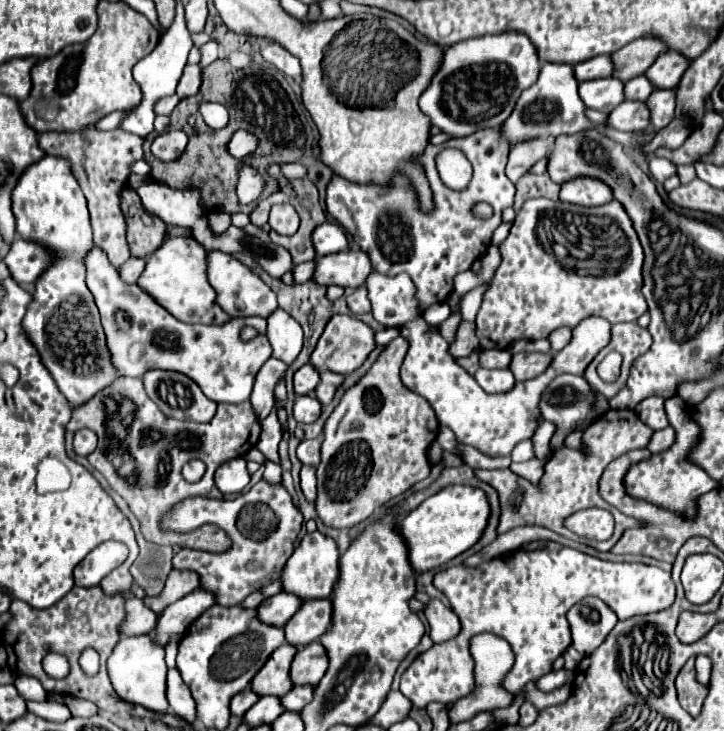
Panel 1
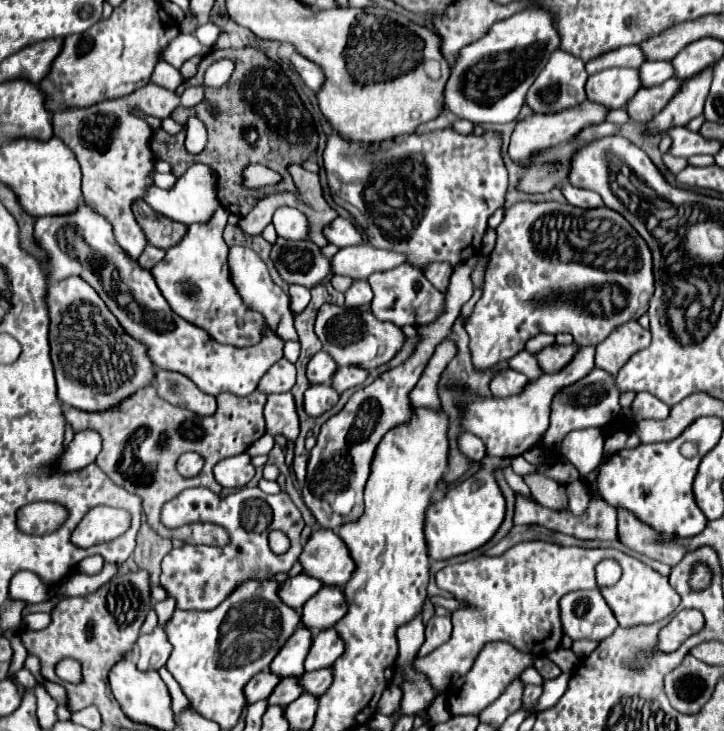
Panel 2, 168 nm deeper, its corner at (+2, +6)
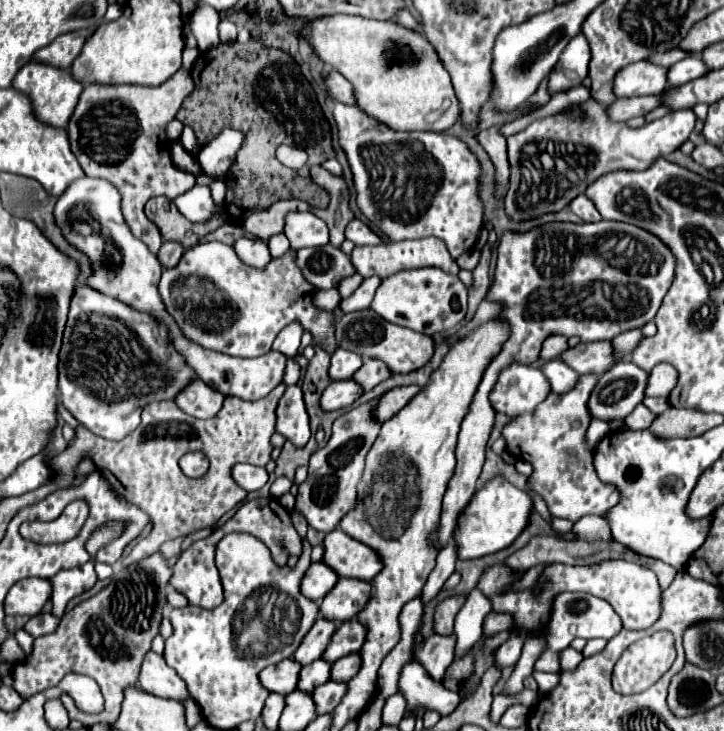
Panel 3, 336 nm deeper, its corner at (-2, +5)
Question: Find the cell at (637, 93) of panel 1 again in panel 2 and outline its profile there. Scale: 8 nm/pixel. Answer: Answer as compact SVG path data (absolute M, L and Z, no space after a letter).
M644 62L638 68L638 72L640 72L640 82L646 88L658 86L674 76L674 68L670 66L670 62Z

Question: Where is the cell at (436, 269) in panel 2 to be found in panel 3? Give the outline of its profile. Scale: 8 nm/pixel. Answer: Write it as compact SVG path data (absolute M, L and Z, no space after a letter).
M426 237L426 239L414 239L414 241L396 241L396 243L380 243L374 247L356 247L352 251L352 263L356 267L356 271L362 277L390 277L398 271L404 269L416 269L416 267L440 267L446 273L456 275L460 271L460 267L456 265L456 261L450 257L444 241L436 239L436 237Z

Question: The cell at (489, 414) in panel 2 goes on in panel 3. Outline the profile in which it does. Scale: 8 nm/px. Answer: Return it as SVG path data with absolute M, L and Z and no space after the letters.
M582 375L576 389L566 395L550 393L532 413L512 419L502 431L508 451L532 465L532 475L528 477L526 487L546 501L552 517L570 519L572 523L584 515L604 517L604 513L620 501L620 491L614 485L604 485L604 481L596 477L592 451L586 441L586 429L592 419L586 403L596 381L596 375Z

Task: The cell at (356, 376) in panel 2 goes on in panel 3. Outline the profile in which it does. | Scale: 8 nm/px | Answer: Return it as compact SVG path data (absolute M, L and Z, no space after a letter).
M366 359L362 369L354 375L354 379L364 387L364 391L374 389L378 383L386 381L388 377L392 377L392 371L380 359Z

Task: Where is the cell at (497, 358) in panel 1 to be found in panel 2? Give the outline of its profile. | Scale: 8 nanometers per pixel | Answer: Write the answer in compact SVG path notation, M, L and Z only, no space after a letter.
M526 350L518 352L516 356L512 356L512 360L508 360L508 366L518 370L518 372L522 372L522 374L526 374L530 380L534 380L534 378L538 378L542 374L542 370L538 368L536 358L532 354L528 354Z

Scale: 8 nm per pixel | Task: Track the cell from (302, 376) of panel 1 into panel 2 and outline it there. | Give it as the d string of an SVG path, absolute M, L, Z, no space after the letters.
M318 352L308 362L306 376L308 376L310 384L324 384L324 382L330 382L332 380L334 370L336 370L336 362L326 352Z

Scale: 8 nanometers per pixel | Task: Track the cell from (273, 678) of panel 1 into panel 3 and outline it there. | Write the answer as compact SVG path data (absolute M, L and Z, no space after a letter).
M320 617L320 619L314 623L314 627L308 631L308 635L304 637L302 645L296 649L294 659L296 659L298 663L302 663L302 665L308 665L308 663L320 659L322 653L324 653L324 649L326 649L328 643L330 643L330 637L334 635L334 631L336 631L336 623Z

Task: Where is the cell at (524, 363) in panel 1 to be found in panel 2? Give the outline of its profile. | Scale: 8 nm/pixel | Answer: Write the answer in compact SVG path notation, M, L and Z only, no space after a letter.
M552 344L548 348L542 348L538 354L536 354L536 360L540 360L540 368L544 368L544 372L552 374L552 372L558 372L562 370L574 356L574 352L578 350L576 344L570 344L570 346L560 346L560 344Z

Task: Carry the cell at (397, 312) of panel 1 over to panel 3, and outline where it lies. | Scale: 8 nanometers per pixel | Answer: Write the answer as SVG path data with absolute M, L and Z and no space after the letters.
M436 267L410 269L410 271L400 271L392 277L386 277L374 295L370 309L390 323L408 327L424 335L434 335L454 327L464 319L466 295L468 295L468 289L458 279L458 275L448 275Z

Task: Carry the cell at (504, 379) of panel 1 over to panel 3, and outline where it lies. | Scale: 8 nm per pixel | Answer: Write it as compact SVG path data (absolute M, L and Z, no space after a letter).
M512 363L500 371L496 385L492 387L490 405L494 411L506 417L518 417L530 413L548 397L548 379L542 369L522 363Z

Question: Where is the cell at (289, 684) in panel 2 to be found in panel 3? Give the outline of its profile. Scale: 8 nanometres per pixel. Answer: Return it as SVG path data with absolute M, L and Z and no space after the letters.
M318 659L312 665L302 667L298 689L312 693L318 685L324 685L326 681L330 681L330 667L332 667L332 663L324 661L324 659Z

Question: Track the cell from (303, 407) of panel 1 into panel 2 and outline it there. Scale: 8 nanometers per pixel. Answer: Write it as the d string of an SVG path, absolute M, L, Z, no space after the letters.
M328 384L310 386L304 394L304 410L308 416L320 416L338 402L338 394Z

